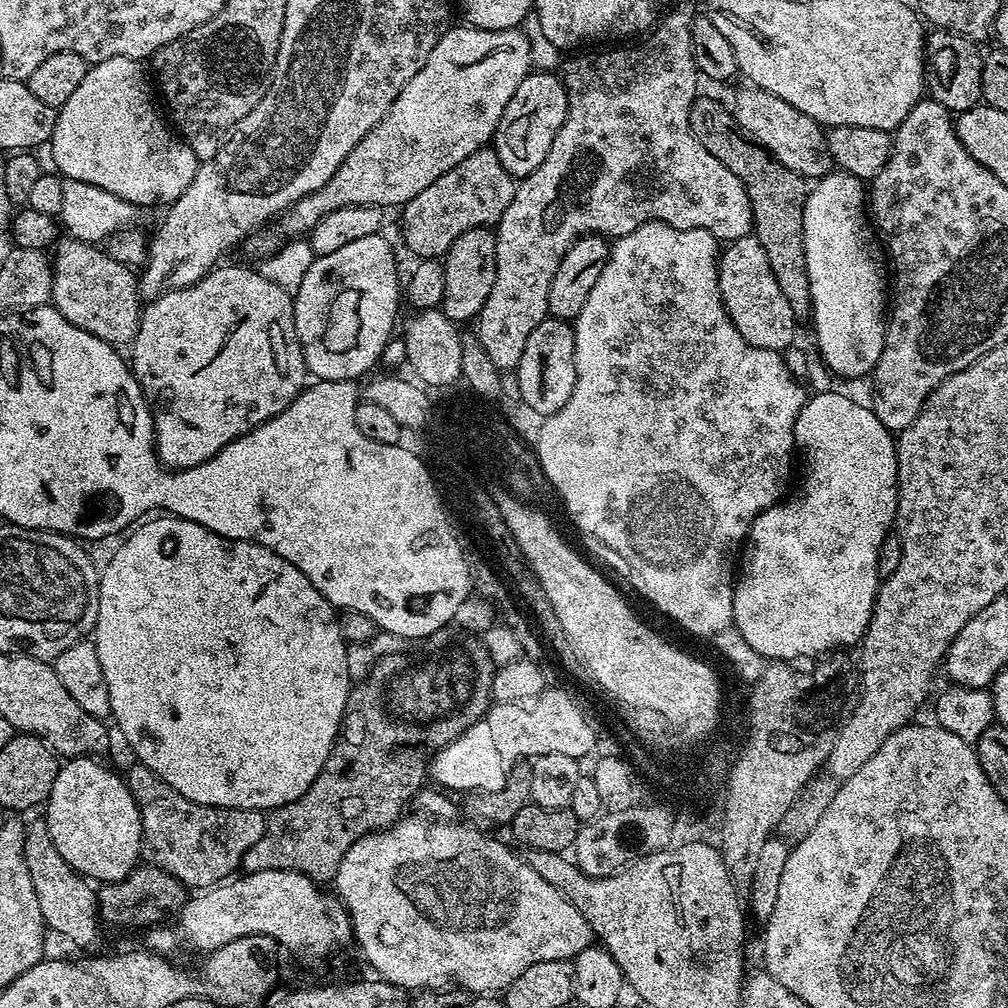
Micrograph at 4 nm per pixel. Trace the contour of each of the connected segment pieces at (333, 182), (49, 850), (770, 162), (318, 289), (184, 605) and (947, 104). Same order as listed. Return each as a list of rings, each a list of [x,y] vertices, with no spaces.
[[[471,26],[459,27],[449,27],[438,46],[430,50],[430,58],[422,70],[418,70],[418,74],[406,82],[382,122],[378,122],[378,126],[374,126],[374,130],[370,130],[370,134],[366,134],[366,138],[362,138],[362,142],[350,150],[346,162],[338,166],[334,178],[330,178],[322,190],[284,209],[278,220],[282,231],[294,232],[290,234],[307,233],[322,218],[326,218],[326,214],[334,214],[334,210],[342,210],[346,206],[371,204],[381,210],[388,210],[391,204],[408,204],[414,194],[422,194],[422,190],[438,182],[446,170],[454,170],[462,158],[470,158],[470,154],[485,147],[495,137],[502,110],[506,110],[506,102],[514,98],[514,90],[518,90],[532,68],[528,35],[520,28],[482,30]]]
[[[36,820],[25,827],[25,861],[29,875],[37,895],[38,906],[41,907],[45,925],[52,931],[68,938],[74,945],[88,952],[86,954],[101,955],[104,951],[104,940],[98,934],[99,899],[95,887],[71,866],[55,849],[50,839],[47,823]]]
[[[704,94],[697,95],[690,106],[690,130],[726,170],[738,174],[742,186],[746,186],[746,194],[752,203],[752,232],[762,242],[762,250],[766,250],[766,259],[770,261],[770,270],[774,270],[774,278],[786,302],[790,302],[790,310],[798,322],[809,319],[812,313],[810,298],[810,278],[806,270],[806,246],[804,245],[804,207],[810,191],[806,180],[787,169],[771,153],[751,138],[736,123],[733,113],[723,108],[716,100]]]
[[[374,234],[367,235],[366,238],[358,238],[357,241],[350,242],[349,245],[342,246],[339,250],[334,250],[331,254],[316,256],[308,272],[304,276],[302,283],[293,295],[295,329],[298,331],[300,345],[303,348],[303,358],[307,364],[309,373],[316,380],[332,380],[335,382],[352,382],[356,377],[368,371],[376,362],[383,357],[384,349],[387,348],[388,342],[393,337],[394,324],[398,314],[398,302],[402,300],[402,280],[400,284],[400,276],[398,274],[398,266],[396,264],[396,256],[389,242],[382,238],[383,235]]]
[[[160,514],[133,527],[120,542],[116,553],[100,572],[94,643],[98,650],[98,662],[102,662],[102,674],[106,674],[106,686],[110,690],[111,719],[116,720],[125,742],[136,755],[135,759],[154,770],[162,782],[174,786],[182,798],[190,798],[190,802],[206,806],[271,810],[306,794],[336,745],[340,723],[344,721],[344,707],[348,705],[349,645],[340,629],[337,609],[317,590],[314,582],[298,570],[298,566],[274,554],[274,550],[255,544],[253,540],[228,540],[225,536],[214,534],[214,530],[206,530],[206,526],[198,526],[198,522]]]
[[[932,30],[926,36],[926,92],[953,114],[977,107],[982,100],[984,56],[977,45],[956,32]]]

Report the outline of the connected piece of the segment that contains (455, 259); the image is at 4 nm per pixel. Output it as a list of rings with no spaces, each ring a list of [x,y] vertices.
[[[491,227],[475,228],[466,230],[466,234],[458,234],[458,238],[454,238],[454,246],[450,246],[450,250],[444,253],[442,263],[446,274],[446,290],[442,310],[453,322],[472,322],[479,317],[482,306],[486,306],[486,298],[490,298],[490,289],[494,286],[497,254],[496,233]]]

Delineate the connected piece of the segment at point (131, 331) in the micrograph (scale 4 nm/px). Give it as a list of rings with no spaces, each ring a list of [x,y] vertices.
[[[75,238],[61,239],[55,245],[51,261],[51,303],[56,309],[74,326],[94,334],[94,338],[102,338],[113,346],[131,345],[138,334],[142,311],[137,273],[129,265],[110,258],[103,247]]]

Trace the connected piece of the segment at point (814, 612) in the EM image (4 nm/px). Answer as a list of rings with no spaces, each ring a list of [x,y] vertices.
[[[820,392],[805,401],[794,426],[794,438],[798,456],[804,459],[804,481],[796,492],[796,497],[785,499],[781,504],[762,510],[754,518],[748,539],[742,548],[742,559],[738,564],[738,575],[732,589],[732,622],[742,638],[765,661],[802,660],[805,658],[820,658],[837,650],[848,650],[851,646],[859,645],[864,631],[872,617],[872,607],[876,604],[876,590],[882,577],[876,572],[876,563],[882,542],[893,531],[896,522],[896,442],[893,433],[888,431],[882,422],[872,412],[871,407],[862,406],[854,399],[840,392]]]

